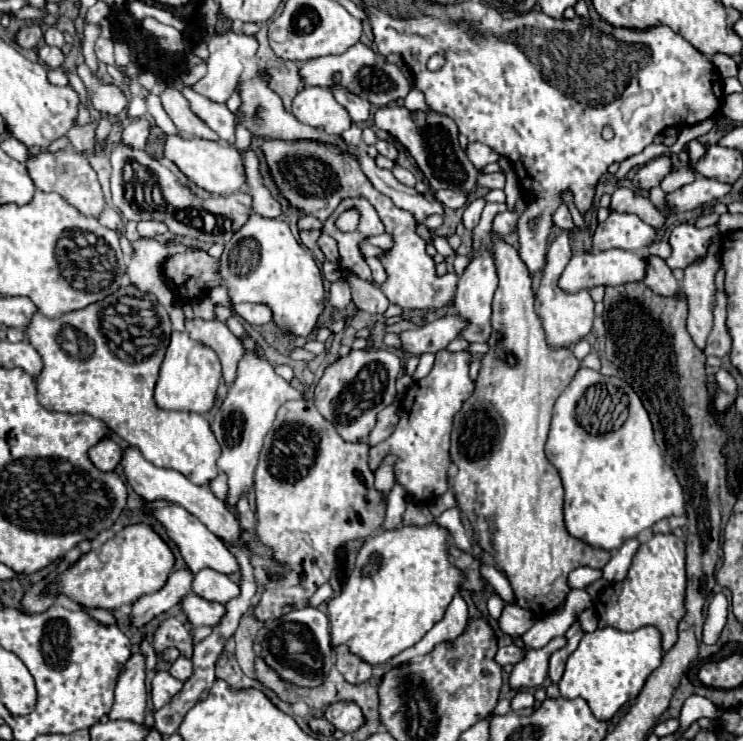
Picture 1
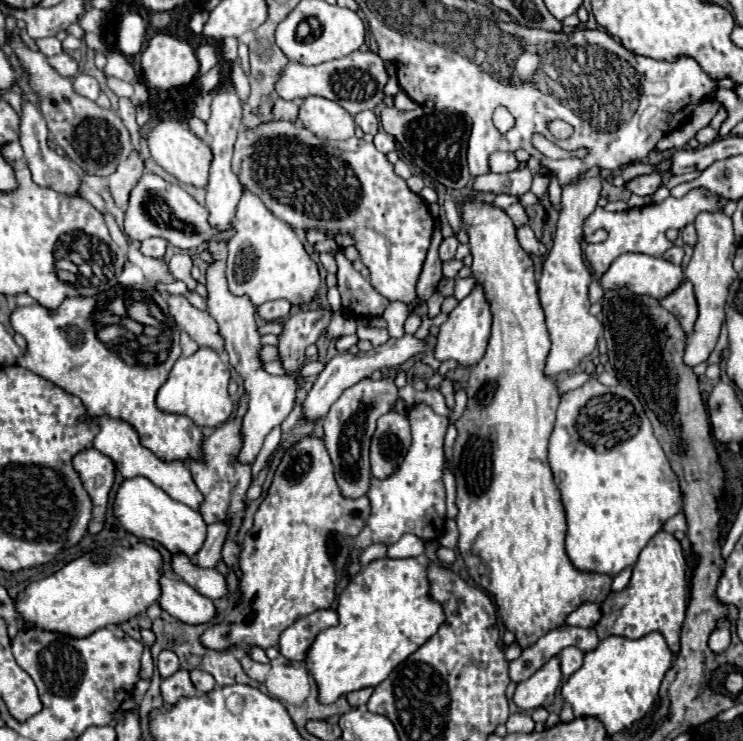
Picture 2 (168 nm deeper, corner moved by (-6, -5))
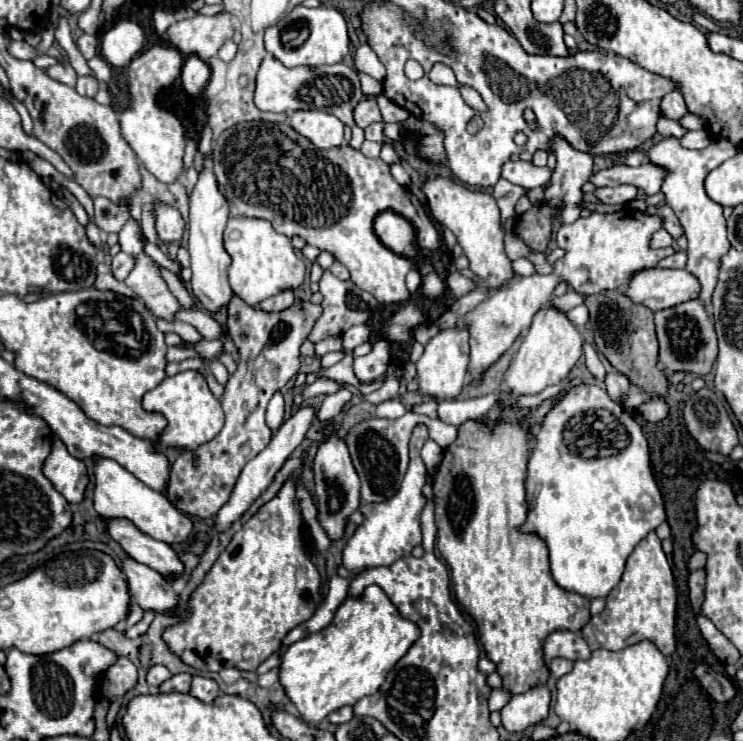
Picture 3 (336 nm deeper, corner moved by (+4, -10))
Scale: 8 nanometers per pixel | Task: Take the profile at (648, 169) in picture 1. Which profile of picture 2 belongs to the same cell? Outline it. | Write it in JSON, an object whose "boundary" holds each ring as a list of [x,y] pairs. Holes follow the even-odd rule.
{"boundary":[[[650,173],[650,175],[644,175],[644,177],[636,177],[628,183],[628,187],[634,195],[652,195],[652,193],[656,193],[656,189],[660,185],[662,185],[662,175],[660,173]]]}

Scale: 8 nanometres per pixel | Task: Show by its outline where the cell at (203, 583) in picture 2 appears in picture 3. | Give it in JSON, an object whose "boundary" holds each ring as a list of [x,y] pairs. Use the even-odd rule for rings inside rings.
{"boundary":[[[102,518],[108,534],[130,554],[136,562],[142,562],[154,568],[160,574],[174,574],[180,578],[184,566],[178,560],[174,548],[166,542],[154,540],[142,530],[138,530],[128,518]]]}

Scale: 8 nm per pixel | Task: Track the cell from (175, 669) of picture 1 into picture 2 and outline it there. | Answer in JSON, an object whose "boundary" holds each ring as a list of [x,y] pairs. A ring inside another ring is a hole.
{"boundary":[[[192,669],[190,677],[198,693],[208,693],[214,689],[214,677],[210,673],[204,673],[202,669]]]}

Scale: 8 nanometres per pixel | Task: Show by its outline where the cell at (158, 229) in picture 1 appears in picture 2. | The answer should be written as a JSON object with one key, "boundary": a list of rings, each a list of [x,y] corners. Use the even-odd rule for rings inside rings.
{"boundary":[[[150,237],[150,239],[146,239],[146,241],[140,245],[140,251],[142,251],[144,255],[148,255],[148,257],[158,259],[158,257],[164,255],[166,243],[168,243],[168,241],[164,241],[162,237]]]}

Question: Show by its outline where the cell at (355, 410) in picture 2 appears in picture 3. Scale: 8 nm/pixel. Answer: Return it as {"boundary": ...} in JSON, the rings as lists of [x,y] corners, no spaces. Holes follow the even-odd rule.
{"boundary":[[[326,426],[326,442],[318,448],[314,458],[314,492],[318,500],[318,522],[330,540],[340,540],[344,536],[350,514],[360,506],[360,480],[350,462],[346,442],[338,438],[330,426]]]}

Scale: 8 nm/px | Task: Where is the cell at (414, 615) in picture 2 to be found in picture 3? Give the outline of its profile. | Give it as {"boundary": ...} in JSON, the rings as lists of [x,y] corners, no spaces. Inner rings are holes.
{"boundary":[[[368,586],[362,598],[346,598],[332,624],[292,644],[280,664],[280,684],[306,724],[322,722],[342,706],[354,706],[362,696],[374,694],[394,664],[416,642],[420,630],[402,618],[378,586]]]}

